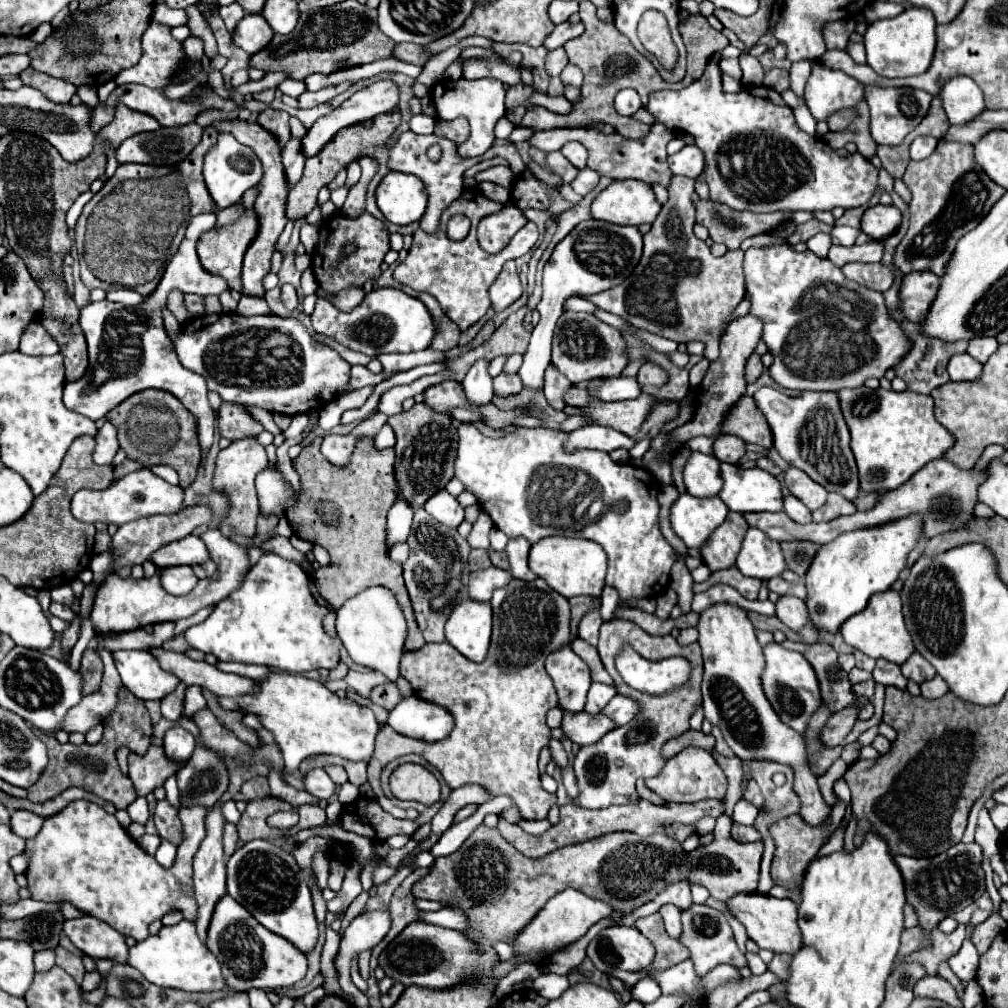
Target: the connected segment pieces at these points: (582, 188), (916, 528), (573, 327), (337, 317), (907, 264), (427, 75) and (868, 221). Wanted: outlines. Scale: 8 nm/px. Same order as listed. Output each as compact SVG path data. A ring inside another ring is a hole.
M586 167L576 175L576 179L570 185L578 195L588 195L598 185L598 179L600 179L600 175L594 173L594 169Z
M908 515L904 519L872 527L842 533L832 543L822 545L806 573L806 607L812 625L818 631L838 633L842 623L866 609L872 595L888 591L906 567L908 553L914 549L922 533L920 515Z
M562 313L554 329L552 341L552 363L564 373L574 385L590 379L620 377L622 369L628 365L626 341L622 333L590 313Z
M380 287L380 289L370 291L364 297L364 301L348 313L338 311L326 299L318 299L316 309L312 313L312 327L318 335L330 337L352 351L358 351L370 357L376 357L380 353L420 351L420 349L430 347L430 341L434 337L434 323L424 303L392 287L388 289Z
M938 141L938 147L930 157L908 163L902 181L912 191L910 229L894 253L894 267L902 273L934 271L942 277L958 239L972 231L1006 193L1004 187L990 181L976 165L974 147L962 143Z
M468 37L468 39L462 39L460 43L456 43L454 47L442 51L440 55L434 55L422 69L422 73L418 75L418 83L424 83L428 87L432 87L434 83L438 83L442 79L442 73L444 69L456 59L460 57L460 53L466 49L466 47L472 47L472 45L478 45L478 47L492 47L492 41L484 39L484 37Z
M876 205L864 211L860 231L864 231L872 239L884 239L884 237L890 237L898 229L900 221L902 221L902 215L894 205L890 207Z

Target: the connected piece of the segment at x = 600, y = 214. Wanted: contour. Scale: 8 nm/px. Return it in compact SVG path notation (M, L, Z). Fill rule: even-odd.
M612 181L592 203L592 217L616 225L654 223L660 203L648 183Z

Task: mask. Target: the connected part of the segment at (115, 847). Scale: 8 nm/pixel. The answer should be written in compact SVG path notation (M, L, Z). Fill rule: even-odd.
M72 801L66 809L48 817L34 839L26 841L26 853L32 855L26 871L28 889L38 901L70 901L82 913L106 921L136 941L144 941L148 937L148 925L170 911L180 911L184 919L194 921L198 907L192 887L192 859L206 837L206 813L204 807L180 809L184 841L178 847L176 863L164 869L152 855L140 849L114 815L96 803ZM44 861L50 861L46 873Z

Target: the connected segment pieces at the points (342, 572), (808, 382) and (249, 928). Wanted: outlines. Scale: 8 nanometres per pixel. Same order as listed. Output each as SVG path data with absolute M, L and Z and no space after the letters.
M362 438L346 467L334 467L320 453L320 441L314 441L304 447L294 461L294 469L300 473L302 491L298 505L286 513L290 527L300 539L322 545L331 558L330 565L314 572L320 595L338 609L346 599L366 587L382 585L390 589L408 623L404 651L418 651L424 645L424 637L414 619L402 579L402 567L388 557L386 547L386 513L398 497L398 485L394 483L394 447L380 451L374 447L374 439Z
M788 243L748 249L744 257L744 275L750 313L762 321L762 341L774 357L768 371L780 387L794 391L840 391L844 387L862 387L870 377L882 379L912 347L912 341L904 335L902 327L890 317L882 293L848 281L842 275L842 269L830 263L830 259L820 259L810 251L796 253Z
M224 895L216 905L208 929L208 947L222 967L226 987L230 987L232 991L250 991L252 987L260 989L292 987L306 975L306 955L292 947L292 943L288 943L280 935L274 935L268 929L264 929L230 895Z

